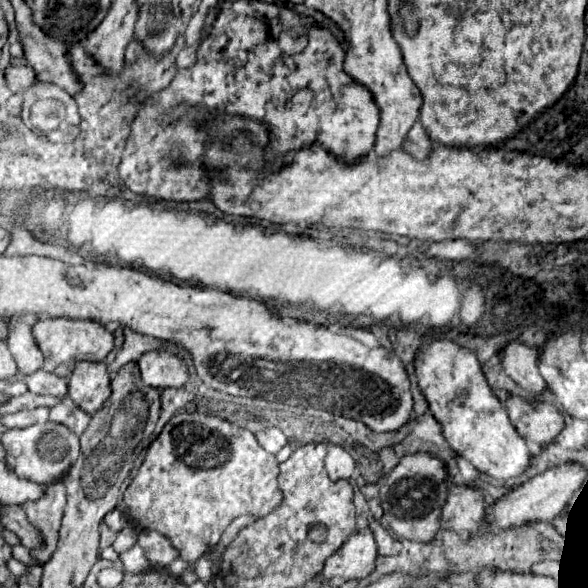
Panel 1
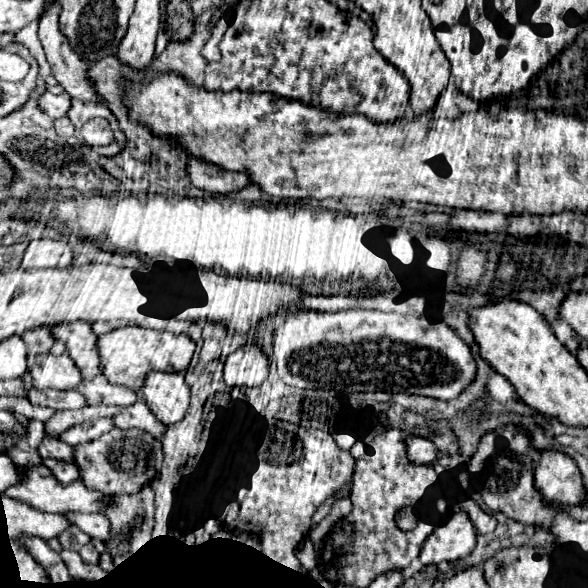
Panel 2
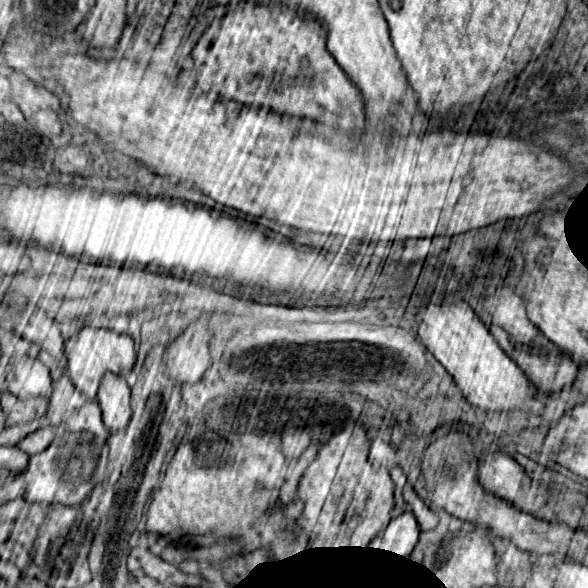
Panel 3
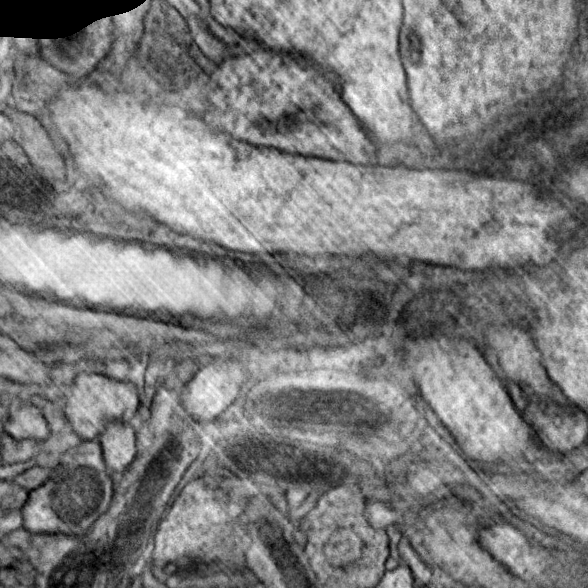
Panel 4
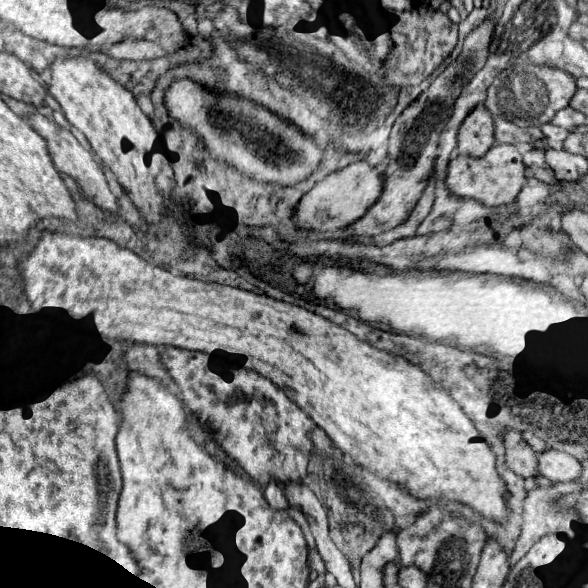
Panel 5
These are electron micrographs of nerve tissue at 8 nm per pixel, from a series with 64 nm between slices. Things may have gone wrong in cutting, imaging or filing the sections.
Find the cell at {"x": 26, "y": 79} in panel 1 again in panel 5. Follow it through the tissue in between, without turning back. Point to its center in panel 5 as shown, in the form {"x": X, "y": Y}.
{"x": 553, "y": 464}

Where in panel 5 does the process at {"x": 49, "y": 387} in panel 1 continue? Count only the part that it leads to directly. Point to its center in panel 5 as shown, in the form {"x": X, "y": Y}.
{"x": 553, "y": 134}

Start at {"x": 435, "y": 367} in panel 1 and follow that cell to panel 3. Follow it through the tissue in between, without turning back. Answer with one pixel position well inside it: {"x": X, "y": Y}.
{"x": 455, "y": 335}

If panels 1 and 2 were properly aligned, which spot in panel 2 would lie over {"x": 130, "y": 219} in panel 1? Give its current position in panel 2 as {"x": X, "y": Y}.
{"x": 201, "y": 218}

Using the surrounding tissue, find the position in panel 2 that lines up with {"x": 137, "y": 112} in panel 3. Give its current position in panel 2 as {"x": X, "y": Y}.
{"x": 178, "y": 112}

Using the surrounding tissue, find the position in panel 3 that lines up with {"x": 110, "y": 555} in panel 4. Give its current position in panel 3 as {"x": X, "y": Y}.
{"x": 106, "y": 525}

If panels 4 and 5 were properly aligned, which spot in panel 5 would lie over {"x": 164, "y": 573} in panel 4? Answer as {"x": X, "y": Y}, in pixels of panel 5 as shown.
{"x": 453, "y": 0}

